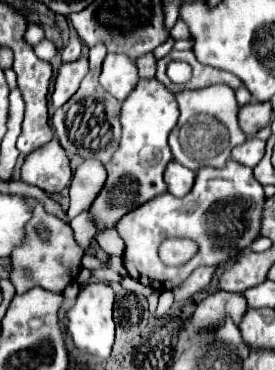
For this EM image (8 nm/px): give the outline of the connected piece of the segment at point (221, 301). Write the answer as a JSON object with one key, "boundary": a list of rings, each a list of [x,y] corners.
{"boundary":[[[215,291],[207,295],[193,313],[193,329],[199,331],[201,327],[213,327],[213,323],[221,323],[225,315],[231,315],[235,323],[241,321],[241,315],[245,313],[247,299],[243,293],[235,291]]]}

